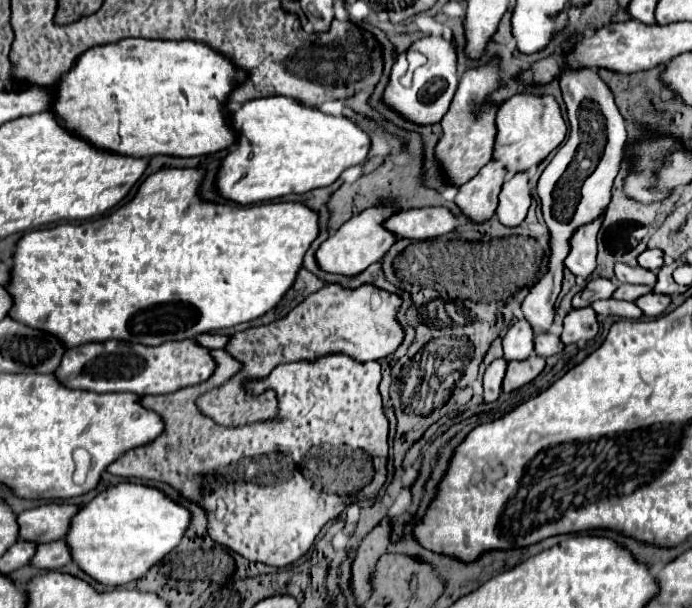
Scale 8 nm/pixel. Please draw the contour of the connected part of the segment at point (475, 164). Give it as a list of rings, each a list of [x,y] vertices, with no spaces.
[[[492,61],[490,65],[474,67],[474,69],[466,71],[466,75],[462,77],[462,81],[456,89],[456,95],[452,99],[452,105],[440,121],[444,133],[434,149],[434,157],[436,157],[440,171],[446,177],[448,185],[454,185],[454,187],[464,185],[492,159],[492,149],[494,149],[494,139],[496,139],[494,117],[496,117],[498,109],[484,105],[484,99],[500,85],[502,79],[504,79],[504,75],[498,71],[496,61]]]

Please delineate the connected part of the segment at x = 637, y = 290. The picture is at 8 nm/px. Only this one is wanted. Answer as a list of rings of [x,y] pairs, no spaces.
[[[620,285],[614,293],[614,299],[624,299],[624,301],[636,301],[638,297],[650,293],[652,289],[646,285]]]

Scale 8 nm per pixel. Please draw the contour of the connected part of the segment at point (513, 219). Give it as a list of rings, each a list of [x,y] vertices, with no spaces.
[[[516,173],[502,185],[498,195],[496,217],[504,227],[518,227],[526,219],[526,211],[530,207],[530,185],[526,173]]]

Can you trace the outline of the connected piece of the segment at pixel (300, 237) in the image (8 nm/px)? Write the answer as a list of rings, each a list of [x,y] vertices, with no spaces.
[[[164,169],[146,177],[130,201],[126,201],[118,209],[98,219],[84,221],[84,223],[62,223],[50,229],[26,233],[16,243],[14,263],[10,267],[10,285],[6,285],[6,291],[12,295],[12,309],[8,315],[18,323],[32,325],[32,329],[54,333],[70,349],[82,343],[108,341],[108,339],[142,343],[142,345],[162,345],[166,341],[184,341],[190,337],[198,337],[200,333],[234,327],[232,323],[252,321],[264,315],[266,311],[274,309],[276,303],[284,297],[284,293],[292,287],[294,275],[302,267],[302,257],[318,235],[318,215],[300,203],[262,203],[262,205],[248,205],[248,207],[240,207],[238,203],[204,203],[196,195],[202,175],[204,173],[198,169]]]

